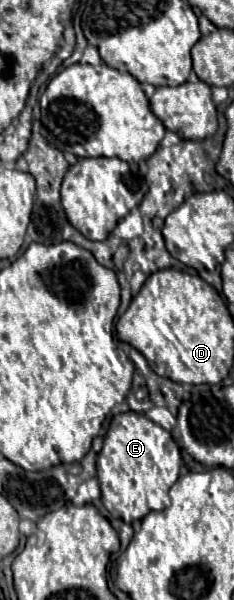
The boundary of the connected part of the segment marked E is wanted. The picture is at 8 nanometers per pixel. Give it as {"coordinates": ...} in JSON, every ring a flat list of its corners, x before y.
{"coordinates":[[127,412,115,416,105,436,103,450,97,456,97,480,103,506,111,516,119,516,125,524,141,520,153,510,169,508,169,488,179,478,181,462,177,442,145,414]]}

